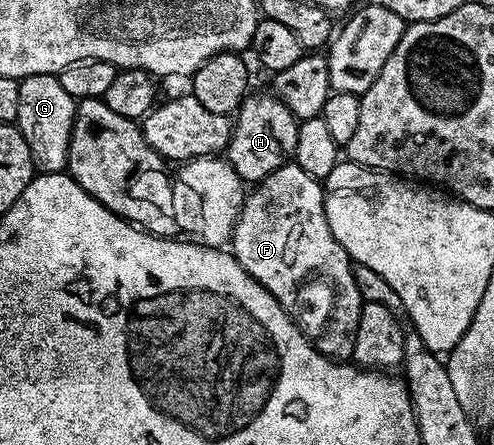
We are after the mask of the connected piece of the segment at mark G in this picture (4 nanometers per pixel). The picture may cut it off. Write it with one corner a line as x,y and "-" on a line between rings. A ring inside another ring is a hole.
54,73
29,75
19,81
21,104
17,111
18,127
25,143
29,143
31,164
39,173
62,173
67,167
69,139
75,122
76,98
61,87
58,76

